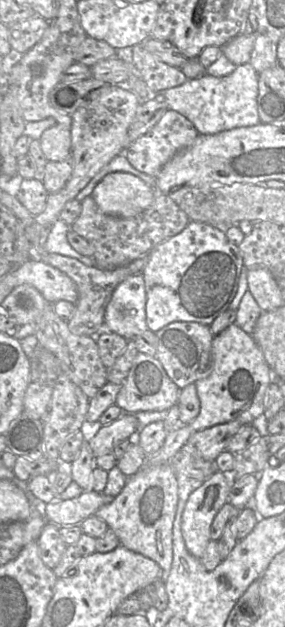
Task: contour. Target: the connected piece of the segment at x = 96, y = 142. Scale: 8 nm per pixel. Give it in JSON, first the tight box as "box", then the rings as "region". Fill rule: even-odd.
{"box":[34,84,140,229],"region":[[[108,84],[92,91],[84,103],[72,114],[70,126],[72,174],[59,191],[49,194],[46,208],[34,216],[34,222],[46,229],[59,219],[65,204],[75,199],[92,178],[127,146],[127,133],[135,119],[140,99],[134,92]]]}

